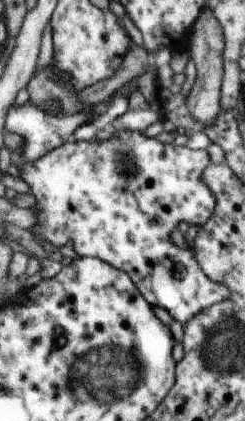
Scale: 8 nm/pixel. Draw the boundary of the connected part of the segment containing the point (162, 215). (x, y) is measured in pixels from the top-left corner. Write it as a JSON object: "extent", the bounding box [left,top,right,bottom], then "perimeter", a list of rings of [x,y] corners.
{"extent":[19,131,229,325],"perimeter":[[[119,131],[113,134],[111,139],[99,143],[85,140],[64,142],[21,167],[19,178],[30,187],[37,207],[35,223],[30,230],[33,229],[34,234],[48,240],[54,247],[70,245],[78,258],[98,258],[124,270],[150,305],[165,309],[174,320],[184,325],[198,312],[229,295],[226,286],[206,277],[190,247],[180,249],[168,239],[170,231],[180,221],[200,227],[212,215],[216,202],[213,193],[201,180],[202,171],[209,167],[208,155],[204,150],[162,144],[138,132]]]}

